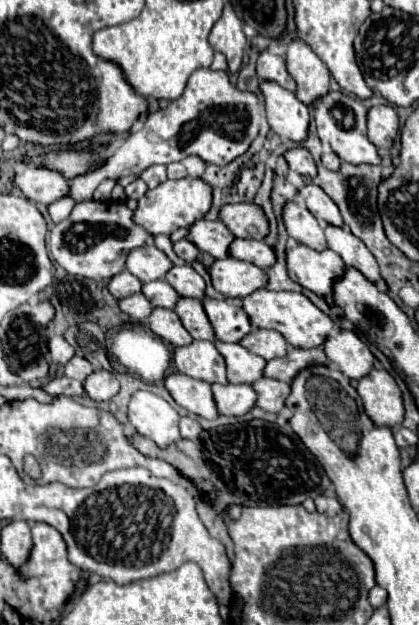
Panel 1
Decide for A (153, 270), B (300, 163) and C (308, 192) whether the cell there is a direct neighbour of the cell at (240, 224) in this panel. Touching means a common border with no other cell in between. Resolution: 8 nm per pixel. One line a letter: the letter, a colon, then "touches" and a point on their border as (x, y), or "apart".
A: apart
B: apart
C: apart

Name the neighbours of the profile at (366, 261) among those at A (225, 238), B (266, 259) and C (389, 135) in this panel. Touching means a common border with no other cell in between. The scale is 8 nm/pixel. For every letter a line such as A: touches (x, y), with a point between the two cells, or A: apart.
A: apart
B: apart
C: apart

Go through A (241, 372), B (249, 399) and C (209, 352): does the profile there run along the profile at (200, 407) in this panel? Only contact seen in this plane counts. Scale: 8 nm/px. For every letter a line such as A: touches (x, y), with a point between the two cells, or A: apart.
A: apart
B: touches (214, 400)
C: touches (192, 377)

